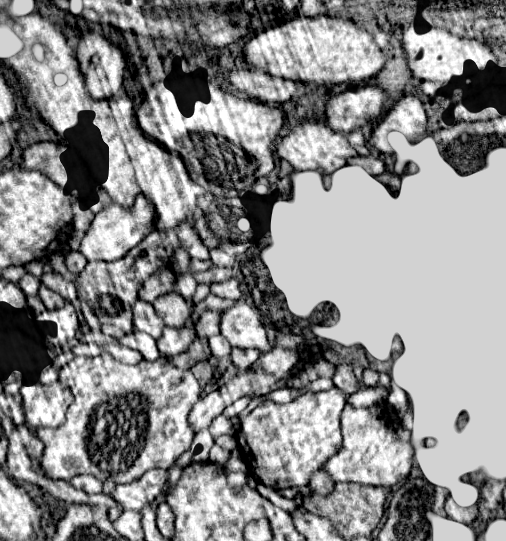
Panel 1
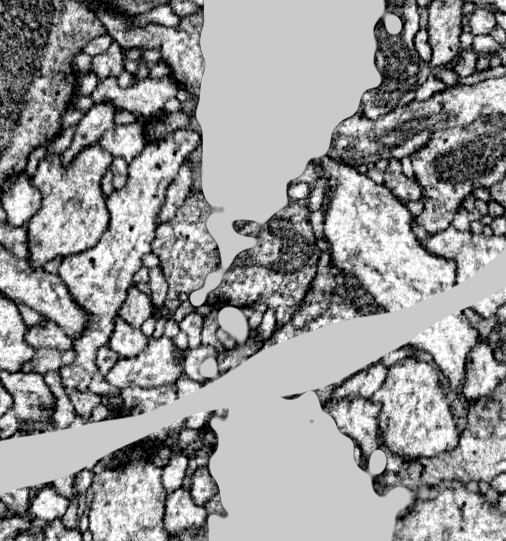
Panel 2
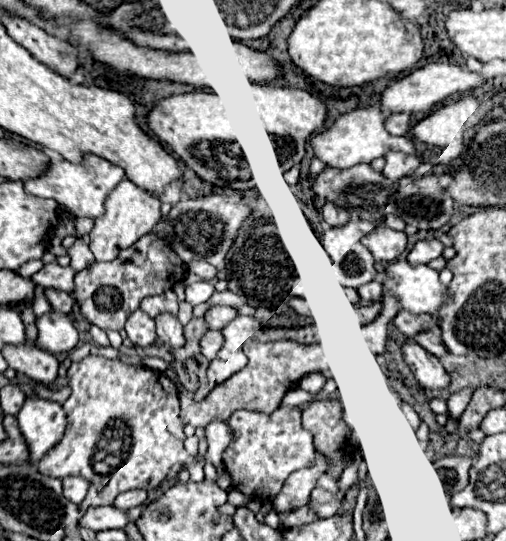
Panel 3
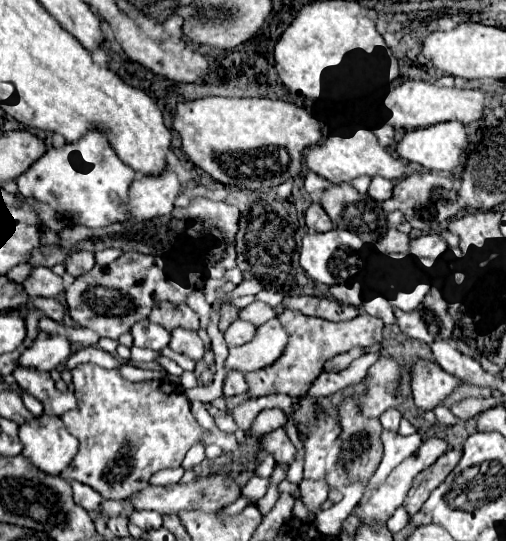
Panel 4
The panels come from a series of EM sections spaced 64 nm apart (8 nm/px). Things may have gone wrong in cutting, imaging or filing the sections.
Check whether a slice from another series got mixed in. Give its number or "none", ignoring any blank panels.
2

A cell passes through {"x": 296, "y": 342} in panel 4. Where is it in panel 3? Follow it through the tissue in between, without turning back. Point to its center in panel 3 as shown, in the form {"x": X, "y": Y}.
{"x": 274, "y": 367}

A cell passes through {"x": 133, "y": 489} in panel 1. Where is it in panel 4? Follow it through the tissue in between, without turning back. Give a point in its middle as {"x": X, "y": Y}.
{"x": 167, "y": 478}

